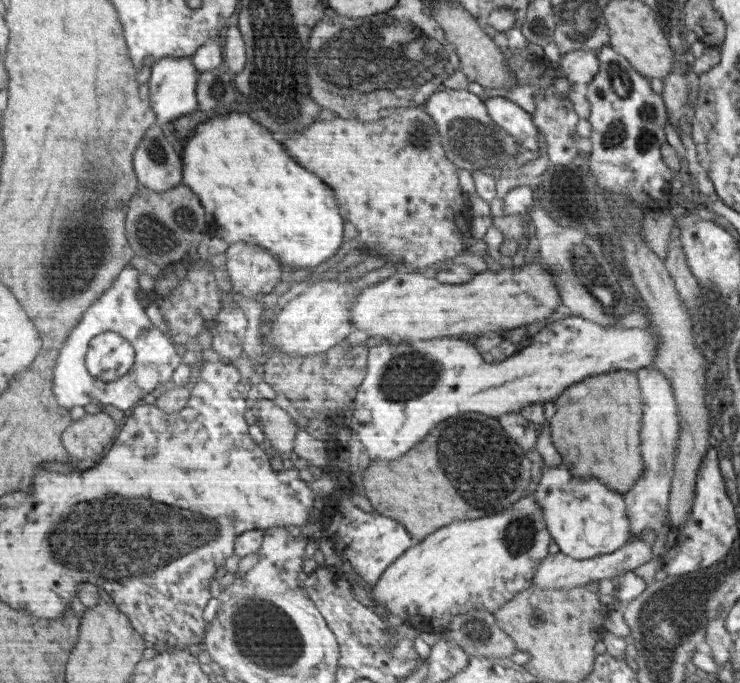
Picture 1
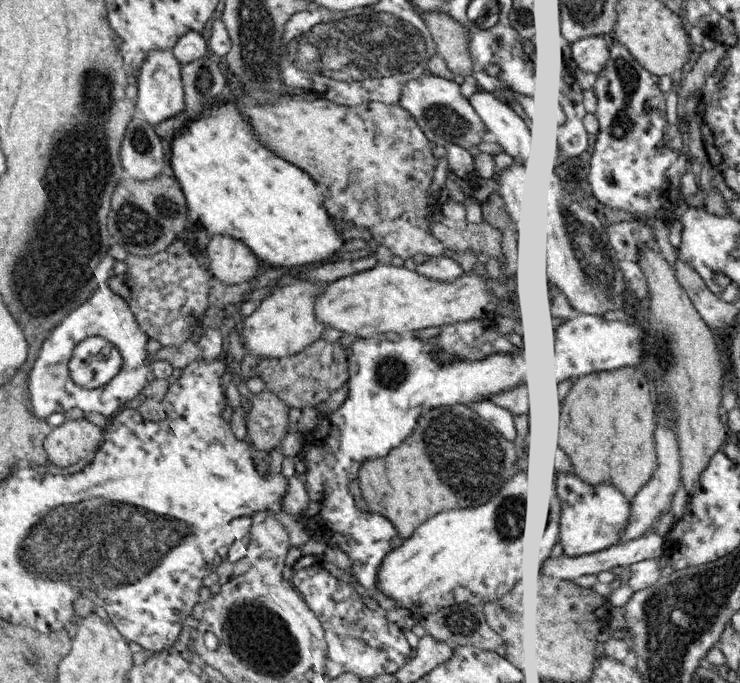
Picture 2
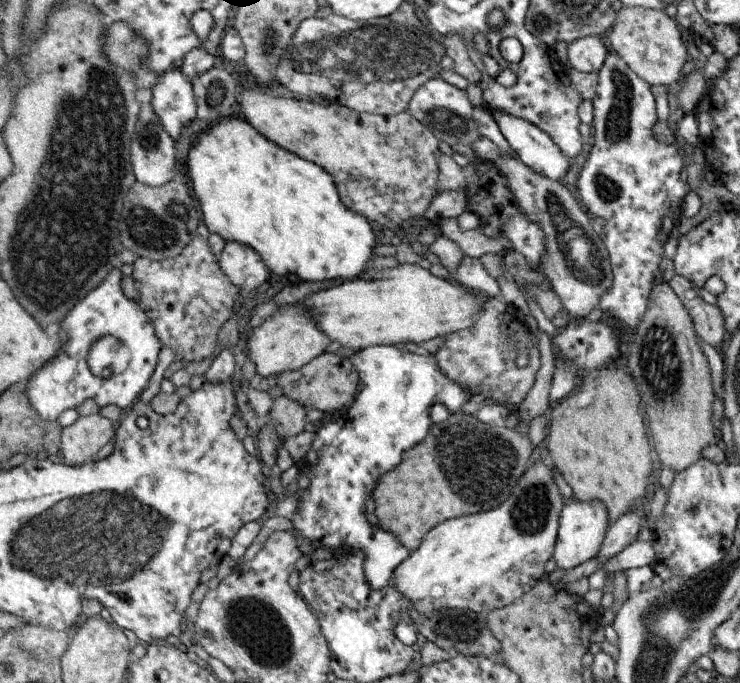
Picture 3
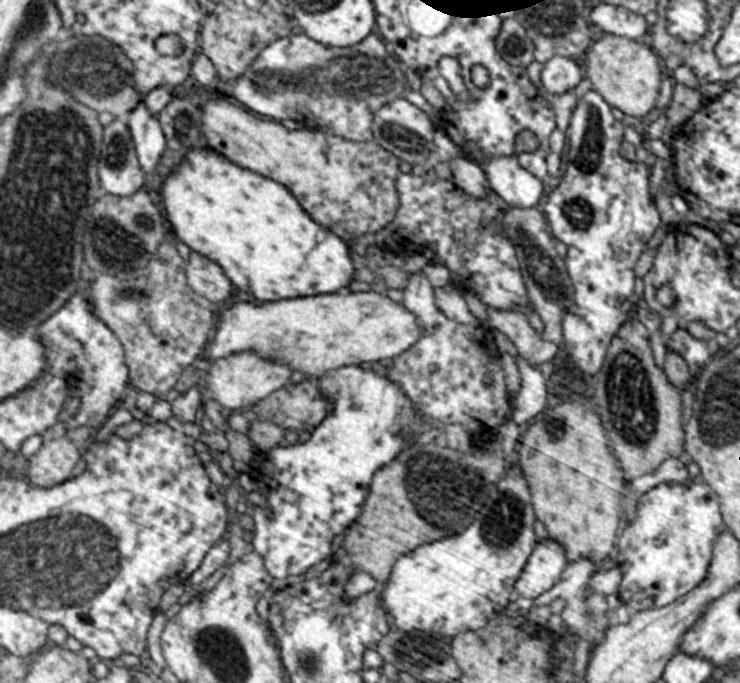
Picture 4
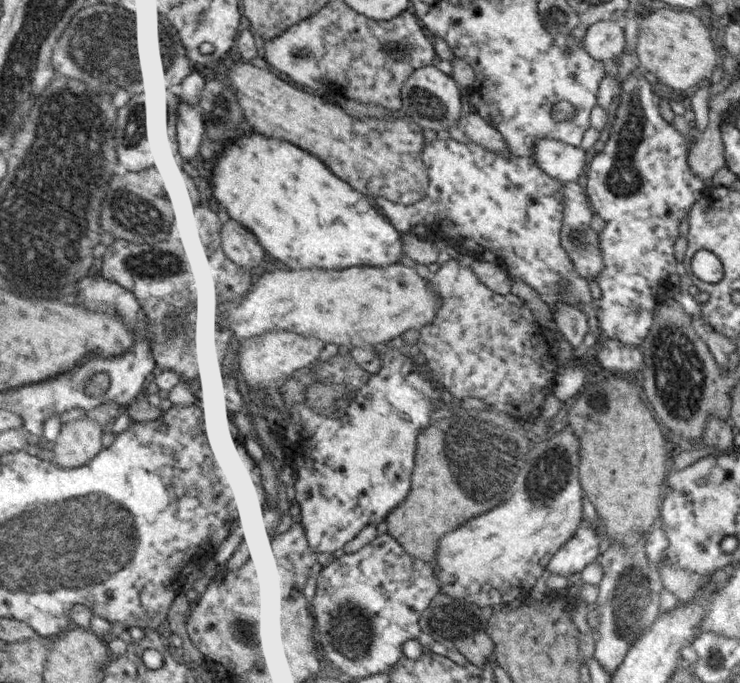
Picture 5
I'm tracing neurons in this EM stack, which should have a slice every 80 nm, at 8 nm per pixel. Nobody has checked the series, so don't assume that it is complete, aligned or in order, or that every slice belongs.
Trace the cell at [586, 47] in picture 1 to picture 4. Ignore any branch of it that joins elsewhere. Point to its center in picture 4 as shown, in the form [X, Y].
[551, 16]

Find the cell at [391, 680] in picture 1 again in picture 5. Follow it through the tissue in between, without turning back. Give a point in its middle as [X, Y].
[367, 604]

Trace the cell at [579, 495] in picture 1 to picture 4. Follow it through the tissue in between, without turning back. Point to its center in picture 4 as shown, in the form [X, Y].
[546, 567]

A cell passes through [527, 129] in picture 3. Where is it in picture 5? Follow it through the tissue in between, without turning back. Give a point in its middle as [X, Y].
[564, 163]

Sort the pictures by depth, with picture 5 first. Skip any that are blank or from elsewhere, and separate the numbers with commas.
5, 4, 3, 2, 1

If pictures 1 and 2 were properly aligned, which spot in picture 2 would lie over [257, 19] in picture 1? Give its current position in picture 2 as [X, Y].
[242, 11]

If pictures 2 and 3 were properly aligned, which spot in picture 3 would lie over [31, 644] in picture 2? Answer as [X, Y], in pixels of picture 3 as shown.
[36, 638]

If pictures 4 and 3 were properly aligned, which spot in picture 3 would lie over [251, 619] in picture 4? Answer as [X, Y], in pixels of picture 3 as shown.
[285, 595]

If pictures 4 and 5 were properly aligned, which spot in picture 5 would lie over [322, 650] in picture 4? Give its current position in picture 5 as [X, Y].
[364, 623]

